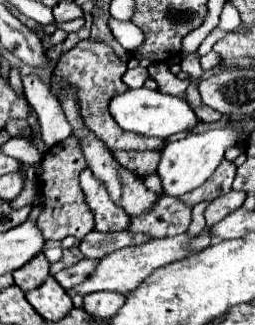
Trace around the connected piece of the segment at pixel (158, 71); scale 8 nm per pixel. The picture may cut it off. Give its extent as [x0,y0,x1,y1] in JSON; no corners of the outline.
[149,63,191,97]

